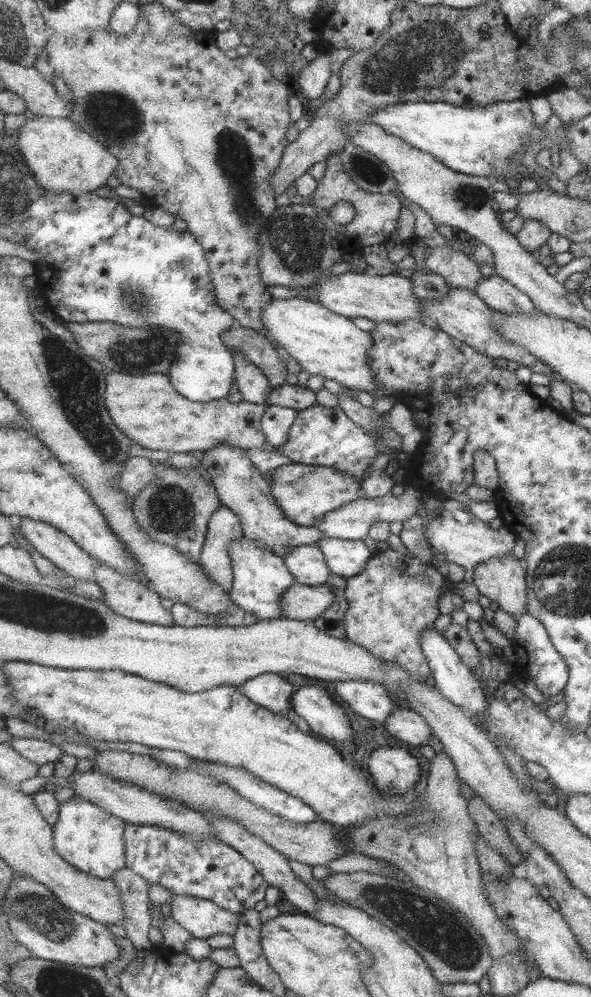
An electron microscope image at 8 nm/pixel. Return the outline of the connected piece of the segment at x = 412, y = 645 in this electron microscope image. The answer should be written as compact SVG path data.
M406 548L404 553L392 549L379 552L361 574L348 579L349 613L344 621L347 638L363 646L373 657L388 664L396 662L411 679L425 683L432 671L421 647L421 636L425 627L434 627L441 615L437 608L439 596L451 592L449 583L433 565L423 564Z

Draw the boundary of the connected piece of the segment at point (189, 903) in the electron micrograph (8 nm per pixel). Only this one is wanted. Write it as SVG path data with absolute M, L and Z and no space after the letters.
M172 894L173 918L195 938L211 938L215 934L230 934L233 938L242 929L239 914L232 913L212 900Z

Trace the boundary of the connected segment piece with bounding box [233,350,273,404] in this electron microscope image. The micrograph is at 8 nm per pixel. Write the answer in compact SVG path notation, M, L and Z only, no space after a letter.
M240 350L233 352L236 357L236 384L242 400L253 404L266 404L271 391L271 383L265 373L251 362Z

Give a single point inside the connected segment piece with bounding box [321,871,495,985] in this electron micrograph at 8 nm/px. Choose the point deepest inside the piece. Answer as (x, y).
(446, 938)

